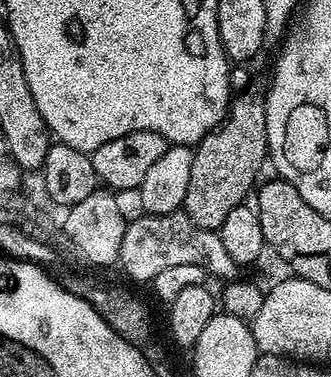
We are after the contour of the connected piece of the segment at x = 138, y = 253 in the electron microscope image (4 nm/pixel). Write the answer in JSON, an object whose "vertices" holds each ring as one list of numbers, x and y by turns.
{"vertices":[[184,210,172,211,169,215,142,214,126,226,123,233,121,258,119,267,122,267,137,283,152,284,163,269,171,269,175,265,199,265,204,267,210,276,220,281,232,281,238,278,239,264,231,261,227,249,223,249,220,234,207,229,199,229,189,220]]}

